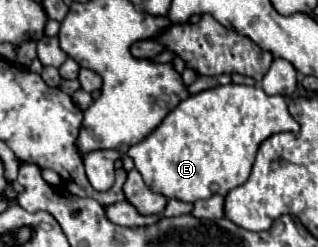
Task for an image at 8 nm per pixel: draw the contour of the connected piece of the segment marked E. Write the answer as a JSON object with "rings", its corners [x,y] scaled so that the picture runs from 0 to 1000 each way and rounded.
{"rings":[[[682,344],[670,360],[632,368],[601,385],[594,401],[569,409],[519,482],[513,498],[443,579],[418,587],[399,628],[418,644],[425,684],[443,700],[456,749],[525,806],[563,814],[626,814],[657,806],[664,789],[714,789],[726,765],[764,749],[789,700],[802,619],[814,587],[890,530],[940,530],[940,498],[909,466],[903,417],[884,385],[840,385],[821,352],[796,344]]]}

